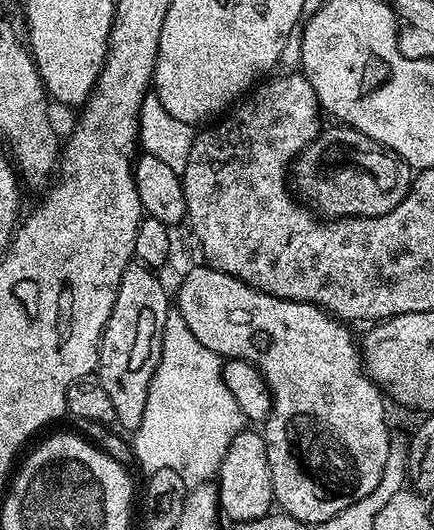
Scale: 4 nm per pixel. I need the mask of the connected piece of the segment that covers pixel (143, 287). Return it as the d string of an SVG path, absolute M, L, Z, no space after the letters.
M139 261L129 263L122 273L118 285L118 297L114 301L114 309L110 313L110 321L106 321L106 329L100 338L100 366L98 374L102 381L102 389L110 396L114 404L116 423L124 426L128 433L135 432L138 425L142 425L142 413L146 413L146 397L148 386L154 377L154 369L158 369L158 361L162 357L162 337L166 317L170 310L170 295L164 292L160 279L155 270L144 266Z

